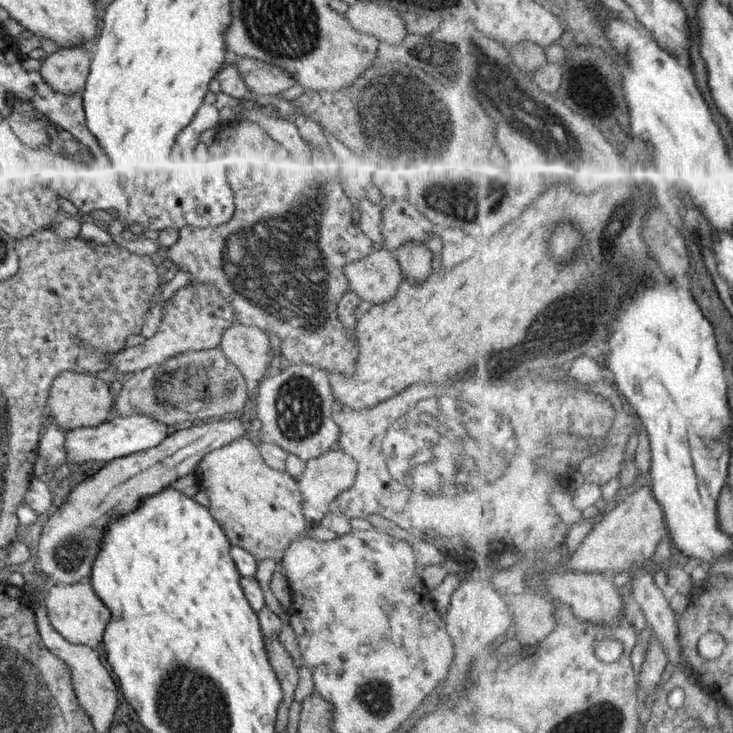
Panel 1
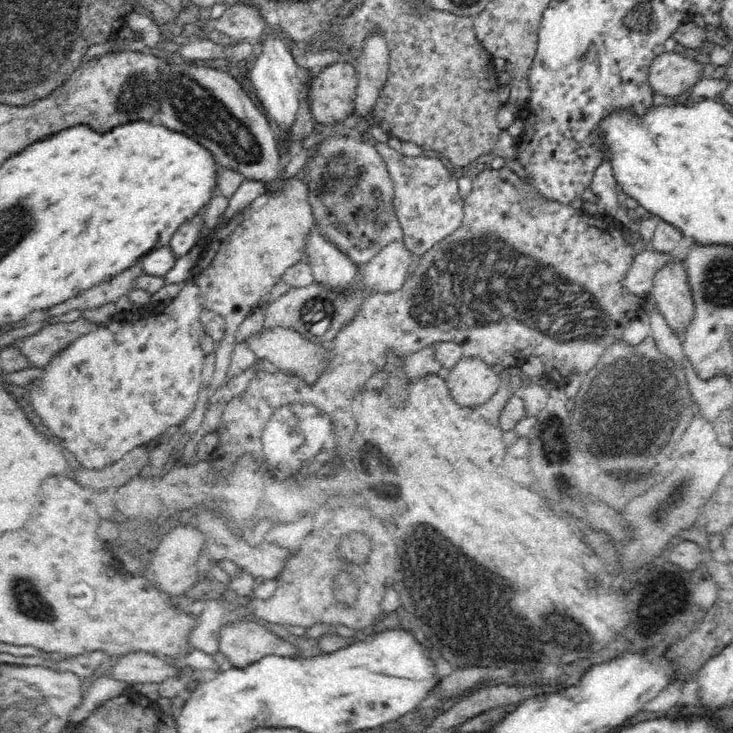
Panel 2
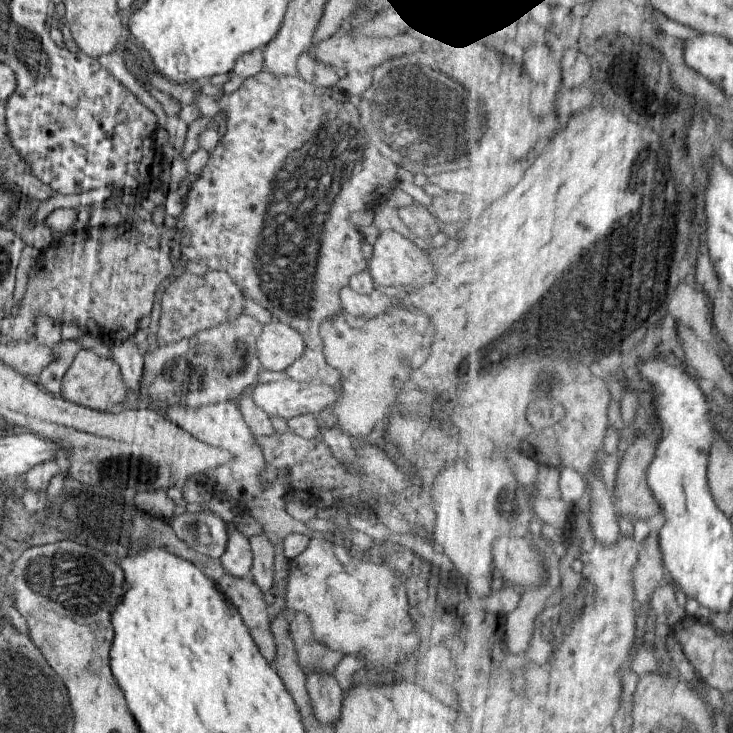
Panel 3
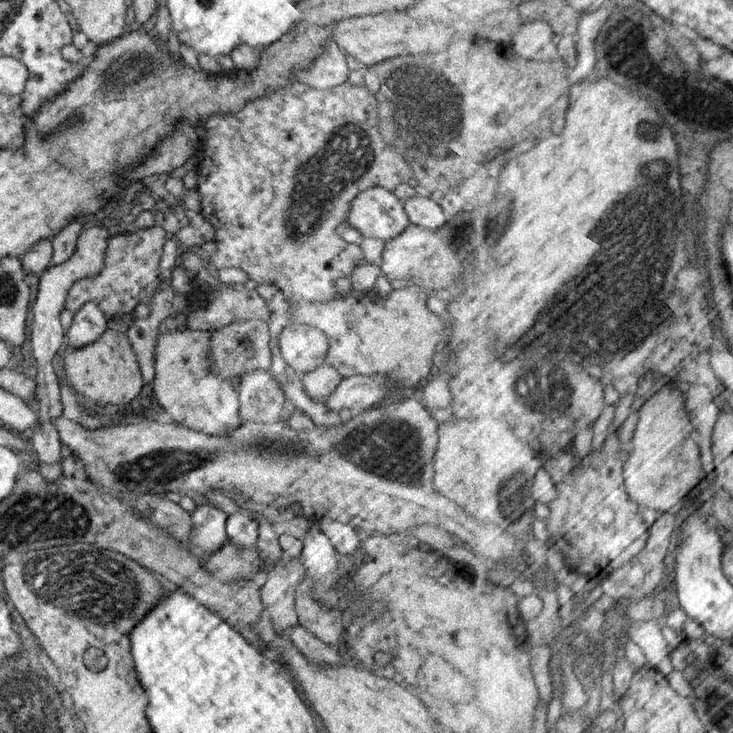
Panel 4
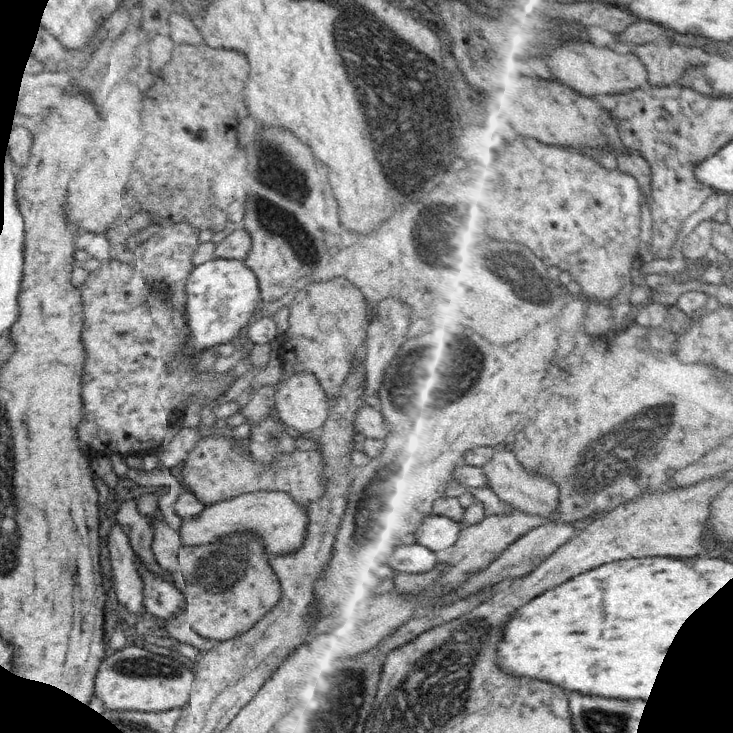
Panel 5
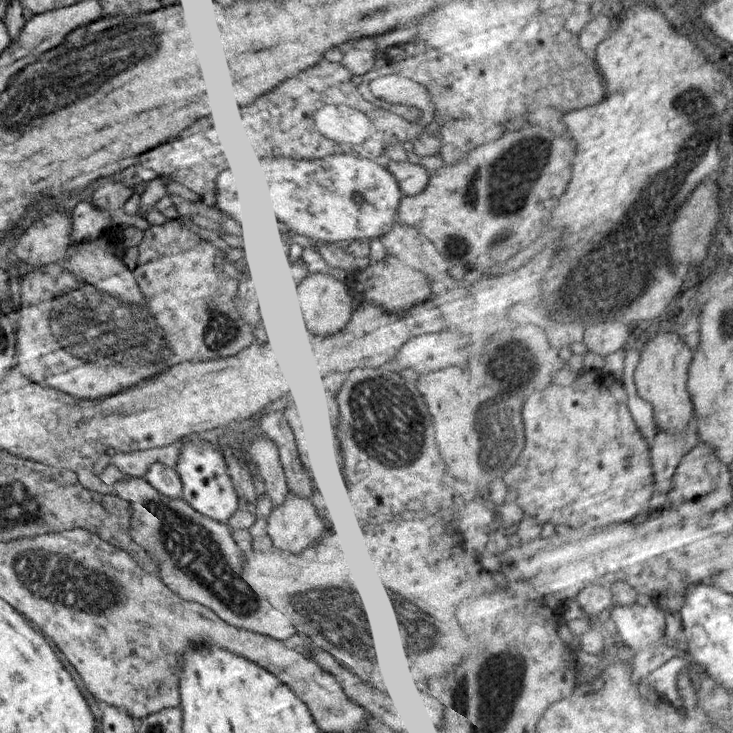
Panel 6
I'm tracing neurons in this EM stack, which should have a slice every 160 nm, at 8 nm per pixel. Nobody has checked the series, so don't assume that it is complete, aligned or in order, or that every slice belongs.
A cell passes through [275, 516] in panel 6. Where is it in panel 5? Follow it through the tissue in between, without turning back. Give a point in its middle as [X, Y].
[520, 489]

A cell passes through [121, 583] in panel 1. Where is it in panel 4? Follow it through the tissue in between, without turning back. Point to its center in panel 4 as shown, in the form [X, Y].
[231, 718]

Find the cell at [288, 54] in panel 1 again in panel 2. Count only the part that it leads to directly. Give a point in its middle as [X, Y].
[724, 282]

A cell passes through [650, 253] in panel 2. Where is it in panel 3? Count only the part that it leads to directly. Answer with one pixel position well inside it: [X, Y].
[304, 11]

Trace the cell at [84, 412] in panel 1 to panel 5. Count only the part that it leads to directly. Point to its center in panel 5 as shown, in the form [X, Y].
[229, 586]

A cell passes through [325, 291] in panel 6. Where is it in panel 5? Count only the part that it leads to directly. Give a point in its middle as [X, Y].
[303, 406]

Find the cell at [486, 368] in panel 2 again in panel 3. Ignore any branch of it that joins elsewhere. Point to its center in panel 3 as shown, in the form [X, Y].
[395, 261]

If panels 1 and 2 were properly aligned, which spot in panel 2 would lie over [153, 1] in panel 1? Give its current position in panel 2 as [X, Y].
[729, 145]

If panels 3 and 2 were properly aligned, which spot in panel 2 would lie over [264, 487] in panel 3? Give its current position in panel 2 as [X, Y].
[250, 278]

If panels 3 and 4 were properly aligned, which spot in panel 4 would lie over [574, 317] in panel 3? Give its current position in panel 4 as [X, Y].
[581, 323]

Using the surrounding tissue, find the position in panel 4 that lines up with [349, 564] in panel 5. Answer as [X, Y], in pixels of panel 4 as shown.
[190, 450]

